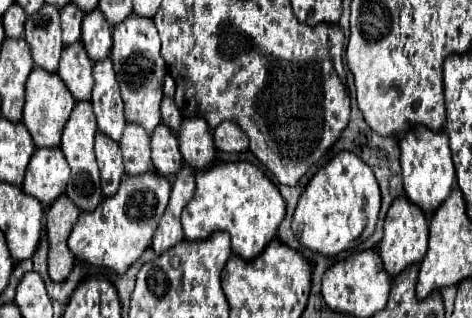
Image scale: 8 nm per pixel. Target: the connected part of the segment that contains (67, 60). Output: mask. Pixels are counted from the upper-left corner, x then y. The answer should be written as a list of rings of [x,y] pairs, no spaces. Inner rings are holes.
[[[80,42],[64,48],[64,56],[60,58],[58,76],[68,86],[70,94],[76,102],[90,100],[94,78],[92,78],[92,60],[88,58],[84,46]]]

